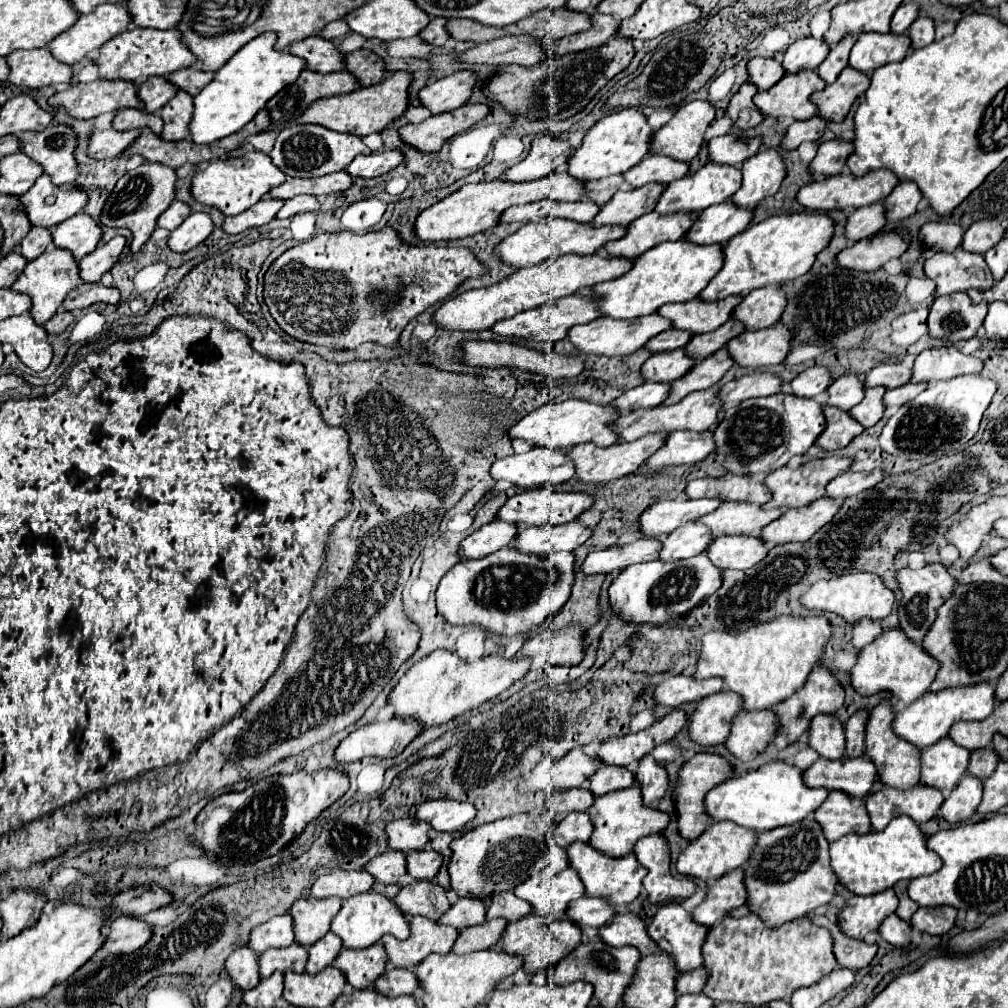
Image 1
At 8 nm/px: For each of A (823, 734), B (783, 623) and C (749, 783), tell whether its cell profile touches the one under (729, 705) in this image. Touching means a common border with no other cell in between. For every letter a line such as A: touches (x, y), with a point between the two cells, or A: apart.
A: apart
B: touches (739, 695)
C: apart

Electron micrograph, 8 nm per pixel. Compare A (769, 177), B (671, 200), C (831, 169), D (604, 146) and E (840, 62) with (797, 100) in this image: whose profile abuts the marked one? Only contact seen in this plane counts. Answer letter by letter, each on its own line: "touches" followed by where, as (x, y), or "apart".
A: apart
B: apart
C: apart
D: apart
E: touches (820, 77)

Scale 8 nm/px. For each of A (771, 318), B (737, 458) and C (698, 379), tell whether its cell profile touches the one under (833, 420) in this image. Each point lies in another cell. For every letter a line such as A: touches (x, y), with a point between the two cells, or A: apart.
A: apart
B: touches (825, 425)
C: apart

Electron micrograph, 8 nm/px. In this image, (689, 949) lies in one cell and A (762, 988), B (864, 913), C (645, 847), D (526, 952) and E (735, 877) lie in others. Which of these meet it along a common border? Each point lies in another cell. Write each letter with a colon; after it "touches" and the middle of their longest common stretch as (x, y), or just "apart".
A: touches (703, 946)
B: apart
C: touches (671, 900)
D: apart
E: touches (699, 922)

